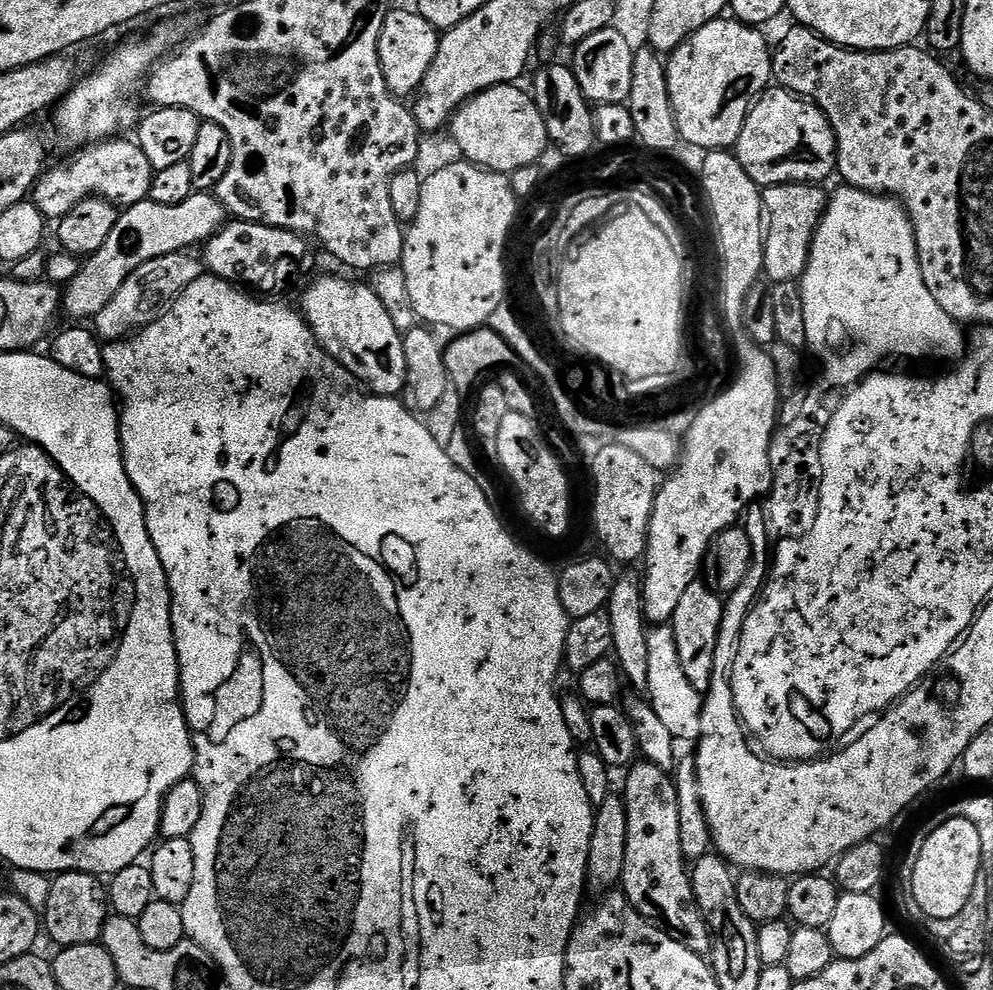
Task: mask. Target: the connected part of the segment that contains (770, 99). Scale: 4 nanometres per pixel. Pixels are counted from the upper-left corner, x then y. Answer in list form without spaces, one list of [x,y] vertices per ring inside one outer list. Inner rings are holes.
[[[776,86],[765,91],[753,103],[748,112],[746,122],[742,126],[742,134],[734,145],[734,155],[750,174],[755,184],[761,189],[772,188],[776,184],[814,184],[823,185],[828,175],[836,172],[836,135],[822,109],[812,101],[798,96],[794,92],[788,92],[785,88]]]

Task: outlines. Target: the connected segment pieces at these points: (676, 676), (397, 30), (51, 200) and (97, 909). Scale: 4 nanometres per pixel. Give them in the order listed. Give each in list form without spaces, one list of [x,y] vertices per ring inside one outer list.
[[[667,623],[655,625],[648,633],[646,651],[650,653],[650,659],[646,661],[646,700],[651,704],[654,714],[658,714],[659,720],[677,741],[699,741],[704,696],[694,690],[694,686],[690,686],[686,673],[682,671],[682,662],[678,662],[678,646],[674,642],[674,630]]]
[[[393,7],[382,22],[382,34],[378,38],[378,58],[382,62],[382,74],[386,74],[386,86],[398,97],[408,98],[419,93],[420,84],[426,78],[426,70],[438,54],[441,33],[419,10]]]
[[[101,140],[99,144],[90,144],[79,149],[73,160],[68,160],[57,168],[49,167],[36,181],[34,189],[34,203],[40,207],[40,212],[49,221],[56,222],[60,217],[70,214],[70,210],[74,210],[78,202],[91,196],[100,196],[117,206],[147,200],[154,170],[150,166],[150,158],[142,154],[139,143],[129,140]]]
[[[62,872],[52,880],[50,898],[46,898],[46,906],[42,913],[42,928],[46,936],[49,936],[56,943],[55,947],[57,949],[98,944],[101,943],[104,935],[104,924],[109,915],[108,894],[101,877],[91,876],[85,872]]]

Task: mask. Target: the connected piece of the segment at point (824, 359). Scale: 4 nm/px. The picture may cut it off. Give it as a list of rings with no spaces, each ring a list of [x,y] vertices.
[[[840,186],[836,193],[833,191],[828,202],[828,209],[824,211],[824,217],[820,219],[820,225],[816,227],[816,233],[812,239],[812,249],[808,255],[808,265],[798,283],[802,296],[802,307],[805,310],[805,328],[808,335],[808,344],[811,350],[813,348],[820,355],[819,363],[821,365],[831,365],[833,363],[831,352],[832,347],[836,344],[836,331],[839,328],[858,347],[872,348],[873,354],[880,360],[886,359],[887,356],[901,356],[904,360],[924,360],[927,356],[941,356],[942,359],[948,360],[951,356],[957,355],[956,357],[959,357],[965,351],[966,336],[964,340],[963,334],[958,332],[960,328],[957,321],[947,316],[938,306],[938,302],[934,302],[934,296],[930,294],[930,290],[926,290],[926,284],[922,278],[922,270],[918,262],[916,235],[912,229],[908,213],[905,212],[904,205],[900,201],[893,200],[890,196],[878,196],[875,192],[864,192],[861,188],[850,188],[847,186]]]

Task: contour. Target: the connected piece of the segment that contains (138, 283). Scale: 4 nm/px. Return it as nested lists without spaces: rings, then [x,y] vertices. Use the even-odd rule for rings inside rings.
[[[183,252],[163,255],[162,258],[151,259],[134,270],[126,278],[118,293],[106,304],[94,318],[94,330],[103,341],[115,342],[125,339],[134,331],[142,330],[151,324],[157,315],[168,305],[171,305],[177,296],[184,292],[186,286],[205,275],[206,268],[199,257]]]

